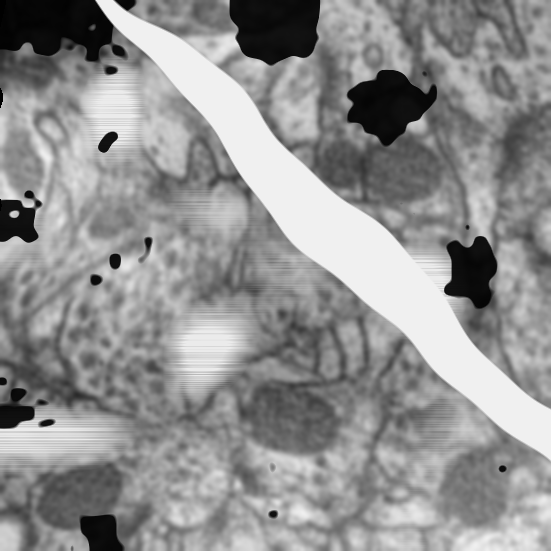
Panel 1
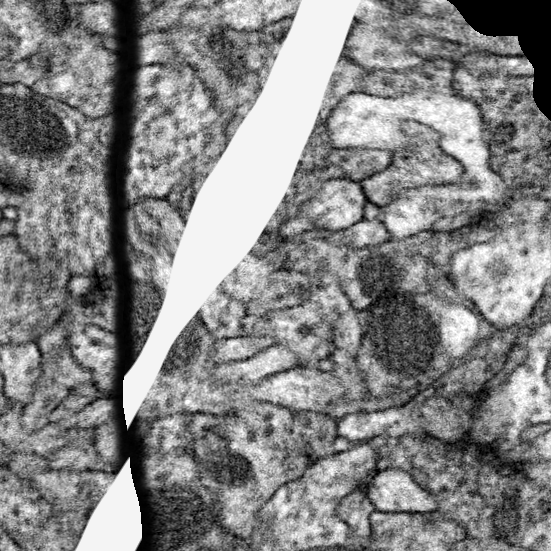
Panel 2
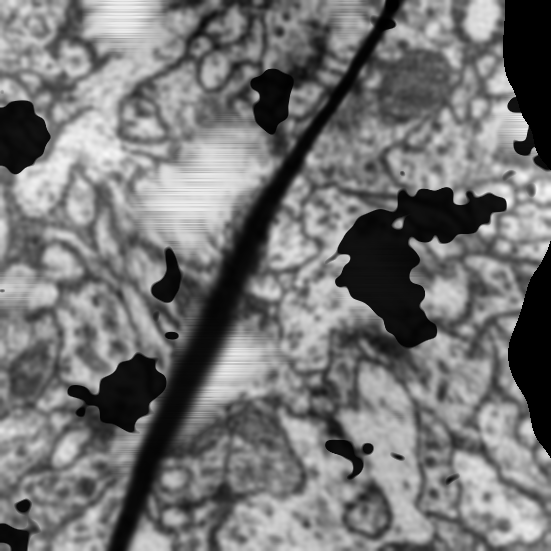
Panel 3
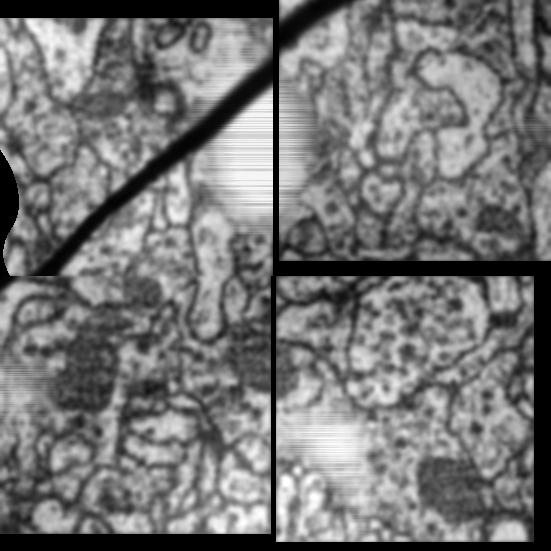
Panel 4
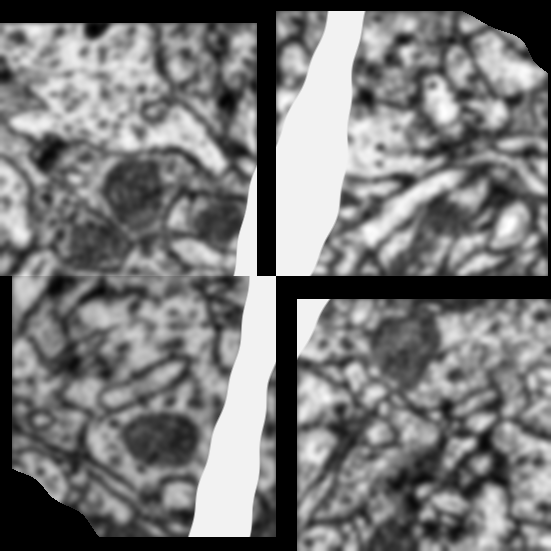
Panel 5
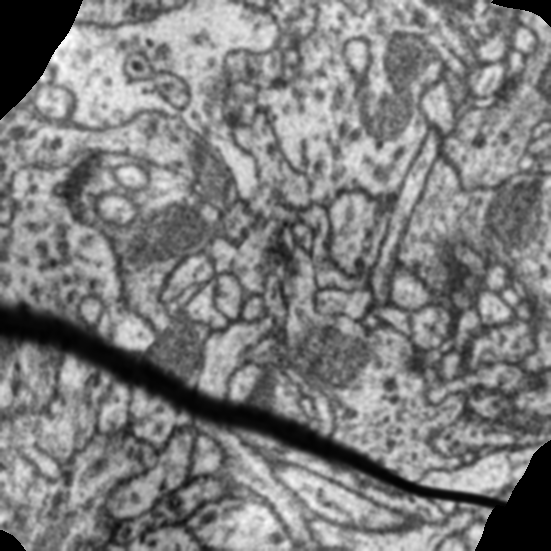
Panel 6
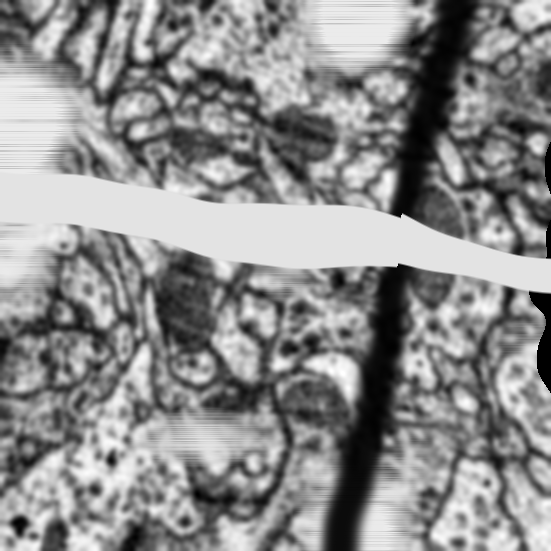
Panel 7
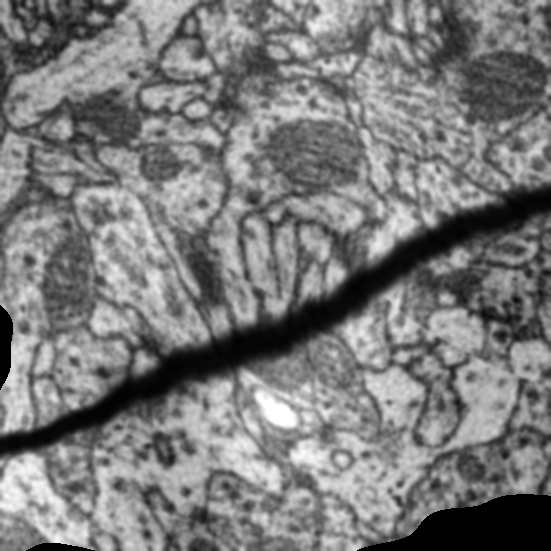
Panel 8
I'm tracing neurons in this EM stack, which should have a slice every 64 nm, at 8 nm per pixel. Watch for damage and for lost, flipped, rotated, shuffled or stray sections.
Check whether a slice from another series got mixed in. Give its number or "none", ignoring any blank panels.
none

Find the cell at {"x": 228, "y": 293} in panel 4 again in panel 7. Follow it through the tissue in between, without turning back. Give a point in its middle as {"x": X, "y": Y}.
{"x": 259, "y": 311}

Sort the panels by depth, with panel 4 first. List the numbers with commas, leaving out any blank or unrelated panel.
4, 2, 1, 8, 3, 5, 6, 7

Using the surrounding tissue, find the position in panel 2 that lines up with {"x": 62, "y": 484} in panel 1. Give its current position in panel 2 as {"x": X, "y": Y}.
{"x": 36, "y": 109}

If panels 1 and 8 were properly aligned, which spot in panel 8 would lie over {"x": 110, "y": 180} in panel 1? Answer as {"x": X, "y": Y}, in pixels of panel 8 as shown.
{"x": 519, "y": 285}

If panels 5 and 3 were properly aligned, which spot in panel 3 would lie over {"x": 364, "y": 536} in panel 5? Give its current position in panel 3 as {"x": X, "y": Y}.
{"x": 401, "y": 127}

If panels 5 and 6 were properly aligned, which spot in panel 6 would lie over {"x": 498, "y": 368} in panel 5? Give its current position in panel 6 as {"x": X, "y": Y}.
{"x": 406, "y": 417}

